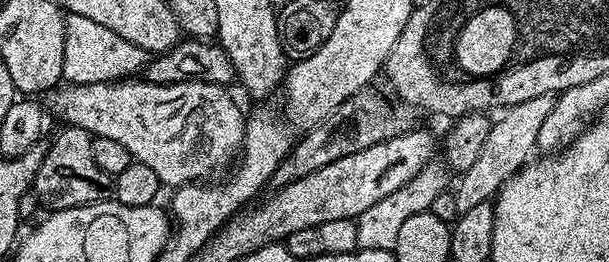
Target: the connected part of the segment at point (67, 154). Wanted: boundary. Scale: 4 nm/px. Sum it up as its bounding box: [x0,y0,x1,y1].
[32,125,113,211]

